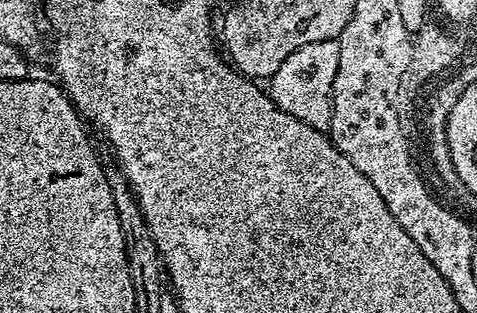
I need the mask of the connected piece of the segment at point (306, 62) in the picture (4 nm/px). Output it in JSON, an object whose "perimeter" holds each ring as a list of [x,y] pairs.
{"perimeter":[[[337,39],[312,41],[304,49],[296,49],[284,57],[284,65],[268,81],[268,94],[284,113],[292,113],[298,121],[312,125],[312,129],[329,132],[332,125],[332,95],[336,81],[336,69],[340,69],[340,45]]]}

